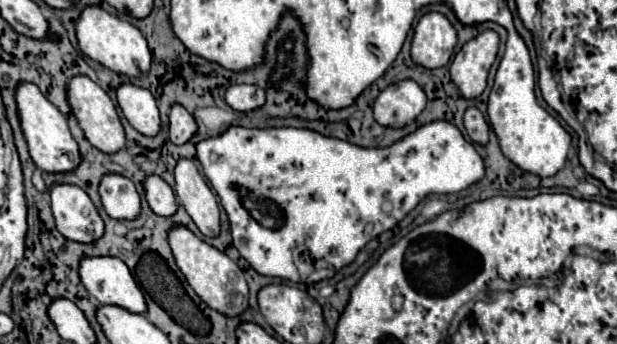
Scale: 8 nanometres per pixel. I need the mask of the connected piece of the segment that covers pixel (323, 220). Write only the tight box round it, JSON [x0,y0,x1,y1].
[196,121,484,283]

